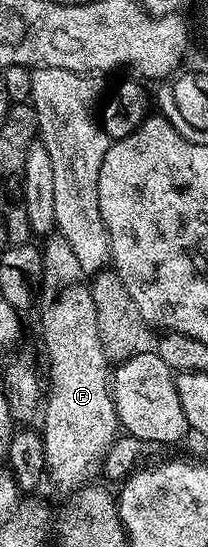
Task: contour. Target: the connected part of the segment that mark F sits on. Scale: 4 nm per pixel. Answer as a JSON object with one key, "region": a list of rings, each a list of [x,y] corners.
{"region":[[[58,235],[48,236],[42,242],[41,252],[43,277],[37,290],[37,309],[39,305],[39,329],[43,332],[43,349],[47,352],[45,404],[41,409],[45,477],[48,482],[51,480],[53,488],[71,495],[94,478],[91,476],[94,475],[95,469],[97,473],[97,468],[107,450],[114,444],[121,426],[119,417],[115,414],[115,400],[111,398],[109,362],[97,335],[97,307],[93,303],[91,286],[85,280],[81,259],[77,259],[73,247],[69,247],[69,243]]]}

